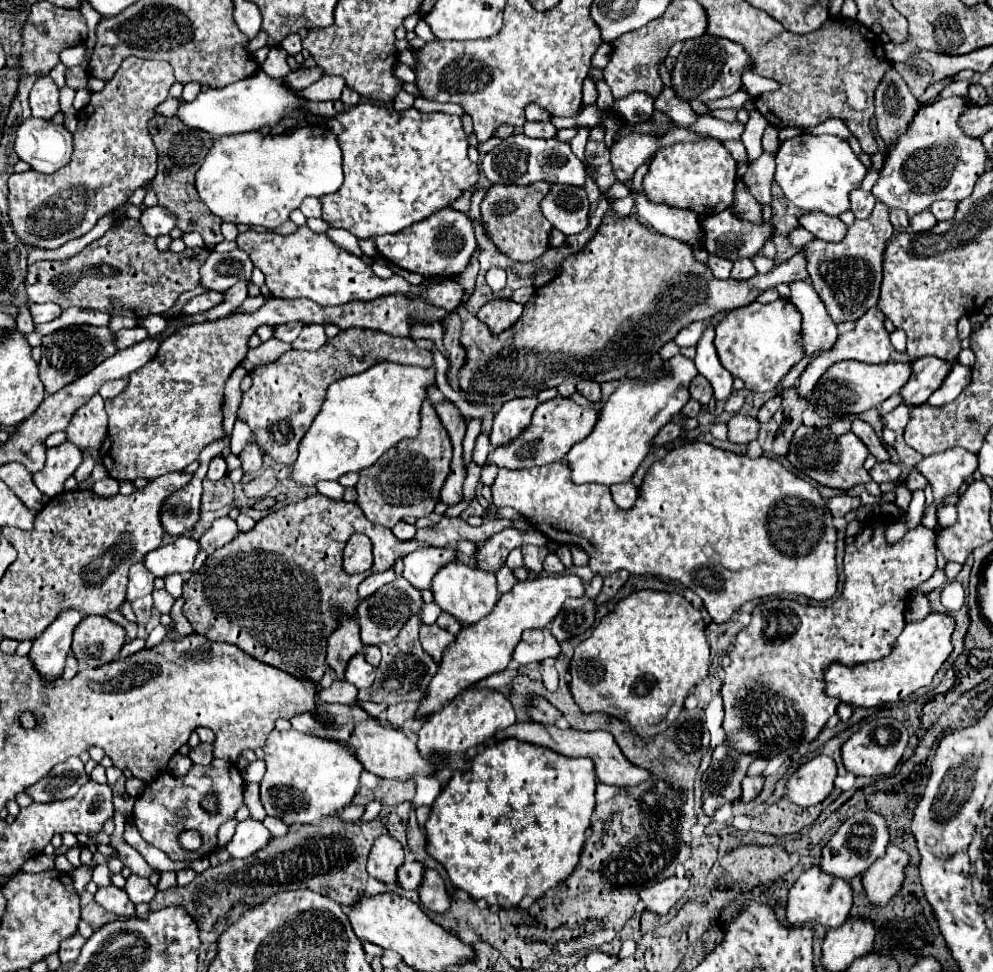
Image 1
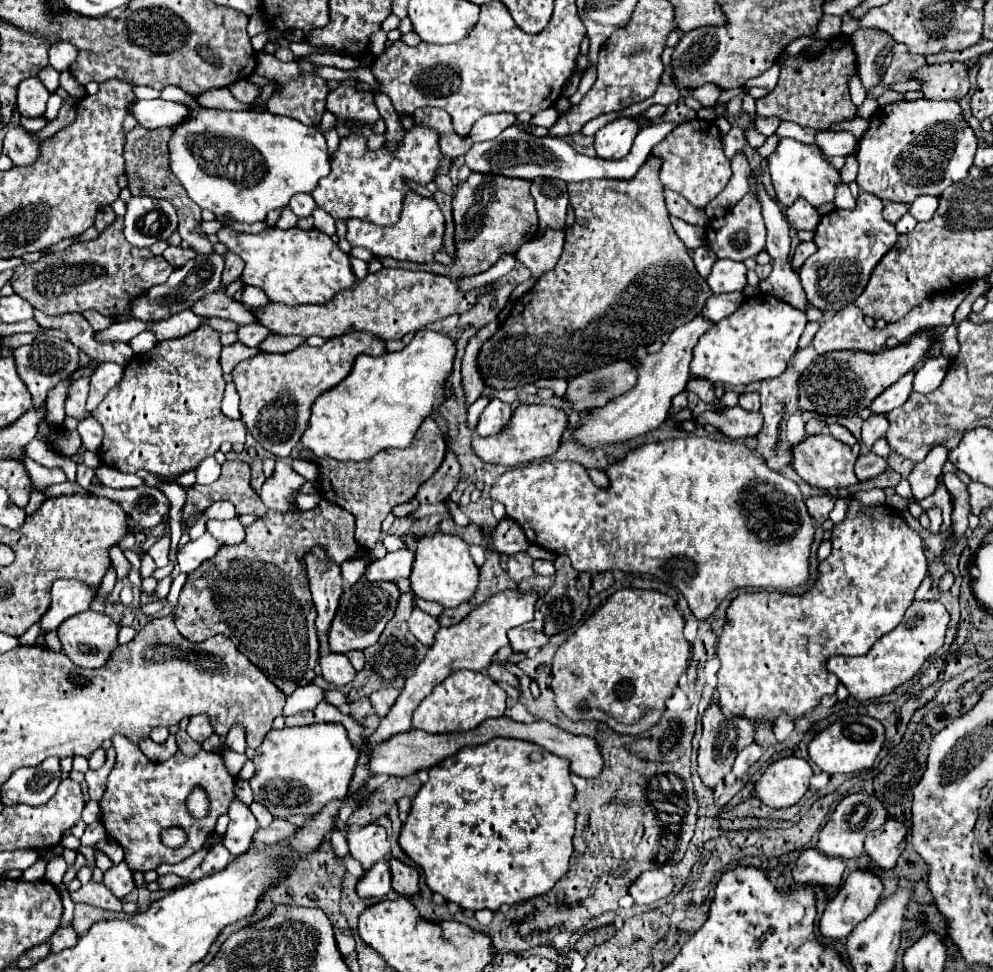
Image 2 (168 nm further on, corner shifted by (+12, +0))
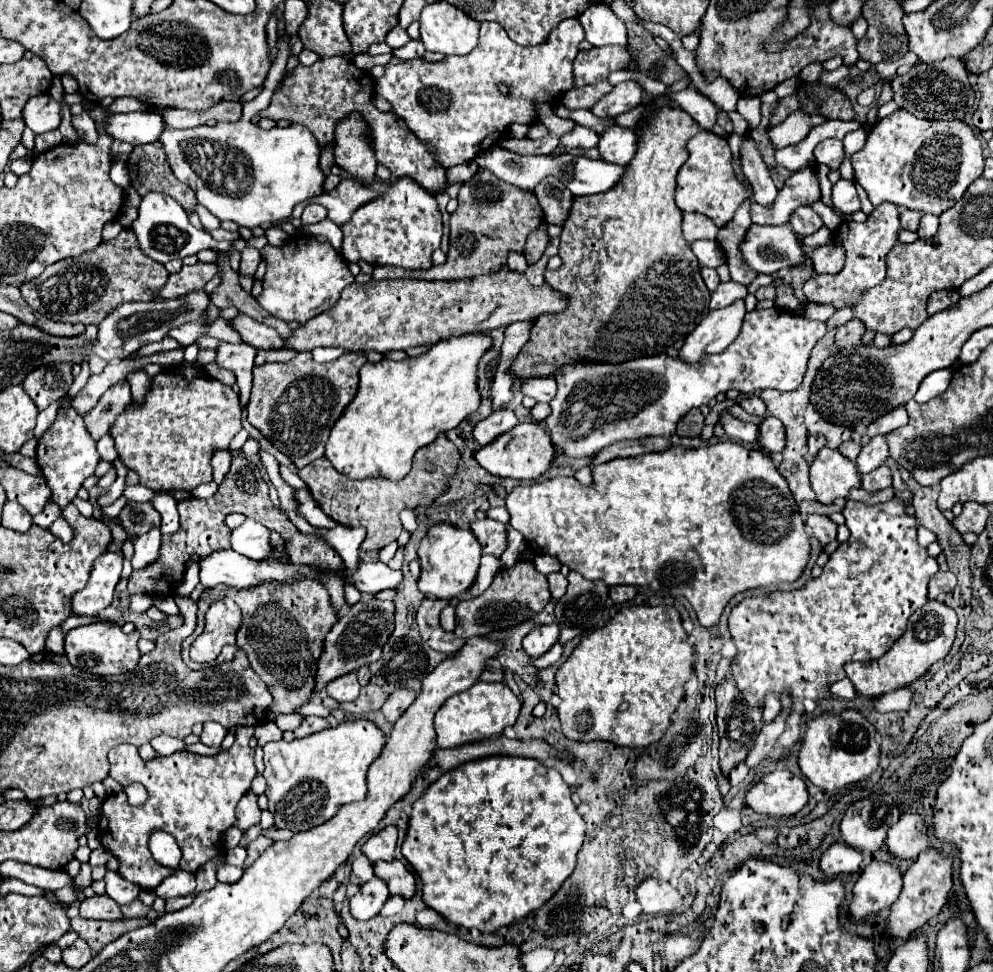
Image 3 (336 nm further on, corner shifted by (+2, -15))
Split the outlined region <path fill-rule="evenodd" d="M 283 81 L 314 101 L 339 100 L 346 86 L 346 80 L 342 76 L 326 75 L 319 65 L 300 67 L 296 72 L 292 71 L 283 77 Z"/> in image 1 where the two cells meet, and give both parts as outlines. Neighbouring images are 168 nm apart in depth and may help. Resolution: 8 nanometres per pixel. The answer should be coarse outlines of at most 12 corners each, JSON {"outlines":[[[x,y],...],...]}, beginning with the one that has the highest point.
{"outlines":[[[319,65],[299,68],[283,77],[295,90],[303,90],[322,79]],[[323,75],[301,90],[314,101],[340,99],[346,80]]]}

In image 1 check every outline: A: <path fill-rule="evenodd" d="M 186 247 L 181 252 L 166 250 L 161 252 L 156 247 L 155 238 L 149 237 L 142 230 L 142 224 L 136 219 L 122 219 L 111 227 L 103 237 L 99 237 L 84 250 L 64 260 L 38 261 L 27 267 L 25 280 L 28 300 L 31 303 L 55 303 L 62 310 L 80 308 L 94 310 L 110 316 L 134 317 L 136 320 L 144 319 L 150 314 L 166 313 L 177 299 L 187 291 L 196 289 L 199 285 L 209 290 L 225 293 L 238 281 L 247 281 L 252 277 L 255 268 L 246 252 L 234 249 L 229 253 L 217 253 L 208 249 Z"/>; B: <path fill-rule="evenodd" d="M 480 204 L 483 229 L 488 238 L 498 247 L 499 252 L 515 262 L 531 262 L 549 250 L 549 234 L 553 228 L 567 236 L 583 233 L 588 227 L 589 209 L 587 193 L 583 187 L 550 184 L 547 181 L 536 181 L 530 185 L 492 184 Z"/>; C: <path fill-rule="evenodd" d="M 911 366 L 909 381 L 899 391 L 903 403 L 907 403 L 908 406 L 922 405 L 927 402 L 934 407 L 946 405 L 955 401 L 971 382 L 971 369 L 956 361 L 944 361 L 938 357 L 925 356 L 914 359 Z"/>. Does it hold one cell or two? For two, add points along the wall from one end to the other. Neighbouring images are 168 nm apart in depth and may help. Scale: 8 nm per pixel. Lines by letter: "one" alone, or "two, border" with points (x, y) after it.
A: two, border (210, 251), (199, 268), (200, 284)
B: two, border (551, 184), (549, 191), (542, 198), (540, 207), (541, 213), (553, 227)
C: two, border (955, 361), (941, 384), (928, 397), (928, 401)

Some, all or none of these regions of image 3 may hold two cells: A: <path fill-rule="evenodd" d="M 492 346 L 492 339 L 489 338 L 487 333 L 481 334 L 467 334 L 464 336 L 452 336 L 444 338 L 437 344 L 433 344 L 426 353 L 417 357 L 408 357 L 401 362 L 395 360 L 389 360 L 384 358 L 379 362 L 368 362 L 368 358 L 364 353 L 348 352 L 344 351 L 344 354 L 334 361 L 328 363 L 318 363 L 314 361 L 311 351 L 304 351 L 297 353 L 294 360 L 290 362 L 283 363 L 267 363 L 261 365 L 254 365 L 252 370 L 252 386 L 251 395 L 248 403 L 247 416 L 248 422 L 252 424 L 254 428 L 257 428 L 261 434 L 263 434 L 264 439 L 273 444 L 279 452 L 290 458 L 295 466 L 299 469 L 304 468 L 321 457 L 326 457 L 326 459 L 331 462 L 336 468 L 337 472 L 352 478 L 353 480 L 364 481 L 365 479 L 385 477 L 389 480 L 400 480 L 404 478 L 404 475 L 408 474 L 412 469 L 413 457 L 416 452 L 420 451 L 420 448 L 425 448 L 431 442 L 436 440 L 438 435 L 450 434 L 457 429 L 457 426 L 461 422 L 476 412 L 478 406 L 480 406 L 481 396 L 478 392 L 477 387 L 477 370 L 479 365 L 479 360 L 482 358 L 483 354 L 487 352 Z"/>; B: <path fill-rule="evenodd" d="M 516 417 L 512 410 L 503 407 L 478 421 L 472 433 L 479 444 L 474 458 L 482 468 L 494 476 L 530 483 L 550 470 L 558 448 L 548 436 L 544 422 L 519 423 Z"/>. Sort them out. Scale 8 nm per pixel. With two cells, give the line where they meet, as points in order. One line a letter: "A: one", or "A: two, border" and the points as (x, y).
A: two, border (367, 361), (358, 372), (358, 384), (353, 397), (329, 431), (324, 444), (324, 456)
B: two, border (518, 422), (491, 442), (479, 447)

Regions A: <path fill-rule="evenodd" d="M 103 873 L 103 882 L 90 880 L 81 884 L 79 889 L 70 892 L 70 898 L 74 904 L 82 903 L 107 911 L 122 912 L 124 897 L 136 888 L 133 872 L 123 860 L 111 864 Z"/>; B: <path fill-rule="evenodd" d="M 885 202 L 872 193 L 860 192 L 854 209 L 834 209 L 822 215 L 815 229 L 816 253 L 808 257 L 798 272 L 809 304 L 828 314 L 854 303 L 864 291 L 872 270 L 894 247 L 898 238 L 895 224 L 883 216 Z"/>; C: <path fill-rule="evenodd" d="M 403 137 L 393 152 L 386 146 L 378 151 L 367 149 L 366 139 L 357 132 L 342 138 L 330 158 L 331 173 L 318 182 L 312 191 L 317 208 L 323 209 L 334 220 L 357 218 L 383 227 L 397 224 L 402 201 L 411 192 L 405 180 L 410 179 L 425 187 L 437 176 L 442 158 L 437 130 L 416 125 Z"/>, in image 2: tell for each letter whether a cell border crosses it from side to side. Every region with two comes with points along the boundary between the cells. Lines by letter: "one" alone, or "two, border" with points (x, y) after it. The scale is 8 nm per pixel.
A: two, border (103, 882), (115, 896), (122, 900)
B: one
C: one

